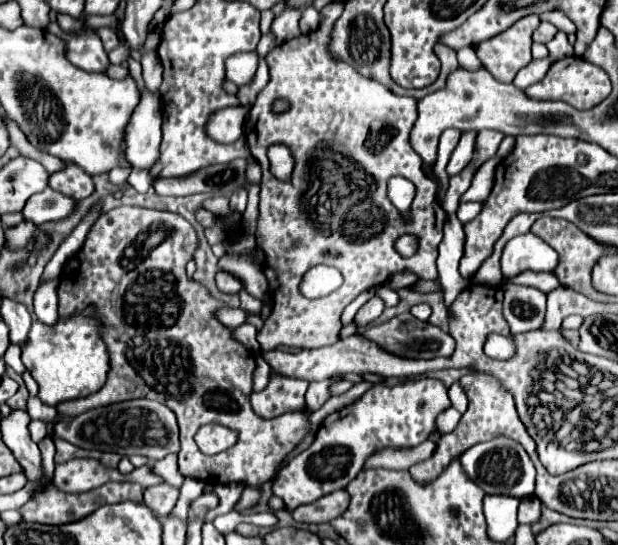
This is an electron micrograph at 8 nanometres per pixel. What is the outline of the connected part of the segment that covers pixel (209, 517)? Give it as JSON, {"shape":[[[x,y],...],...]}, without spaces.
{"shape":[[[231,483],[231,485],[219,485],[219,487],[215,487],[215,489],[217,489],[219,505],[217,505],[215,509],[207,512],[205,522],[212,522],[217,516],[227,514],[231,509],[235,509],[235,503],[239,503],[245,485],[241,485],[241,483]]]}

